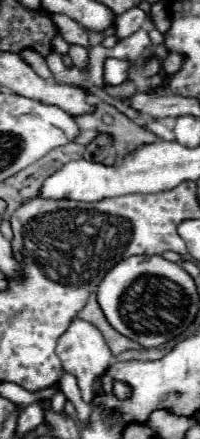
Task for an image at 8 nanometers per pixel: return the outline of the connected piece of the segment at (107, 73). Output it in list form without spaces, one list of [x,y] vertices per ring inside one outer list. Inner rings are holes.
[[[105,59],[103,65],[103,85],[105,87],[115,87],[121,85],[129,79],[129,69],[131,69],[131,61],[127,59]]]

